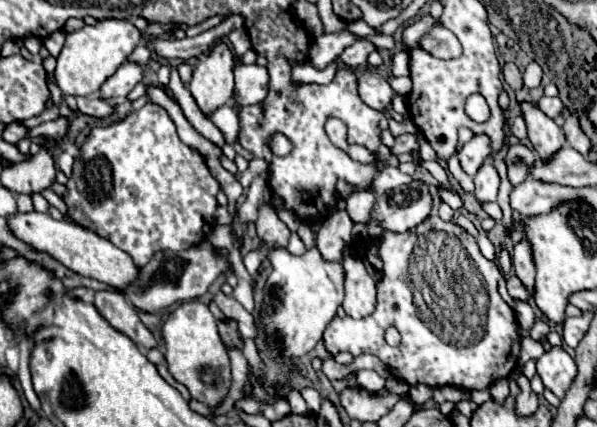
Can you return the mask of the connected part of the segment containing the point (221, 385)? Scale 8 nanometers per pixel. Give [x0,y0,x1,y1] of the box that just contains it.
[161,300,231,406]

